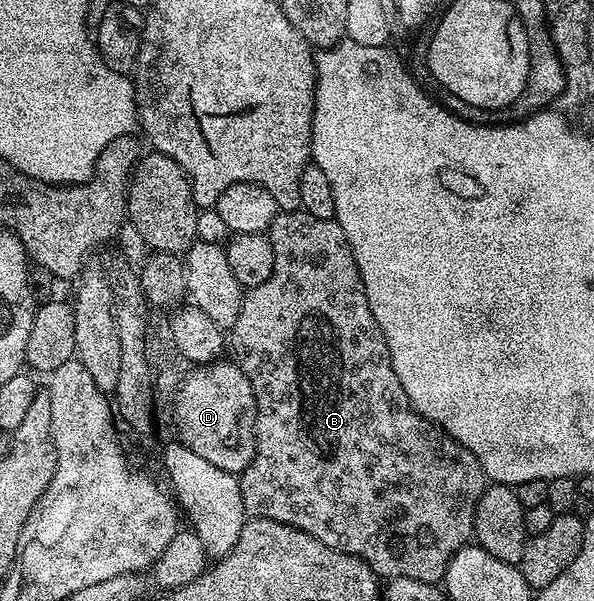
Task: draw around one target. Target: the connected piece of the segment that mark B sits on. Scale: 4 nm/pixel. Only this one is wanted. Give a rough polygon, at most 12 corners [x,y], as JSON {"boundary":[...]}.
{"boundary":[[334,219],[229,330],[248,518],[439,585],[474,455],[412,409]]}

